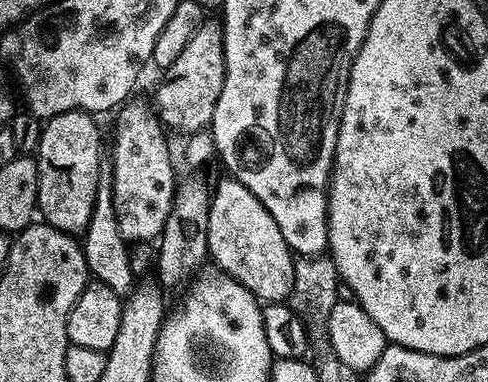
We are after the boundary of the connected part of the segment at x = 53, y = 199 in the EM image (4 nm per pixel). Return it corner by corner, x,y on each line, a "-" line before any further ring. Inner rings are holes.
82,110
49,118
36,148
38,163
38,208
41,220
65,235
81,234
92,219
100,182
98,168
104,165
104,145
93,116

